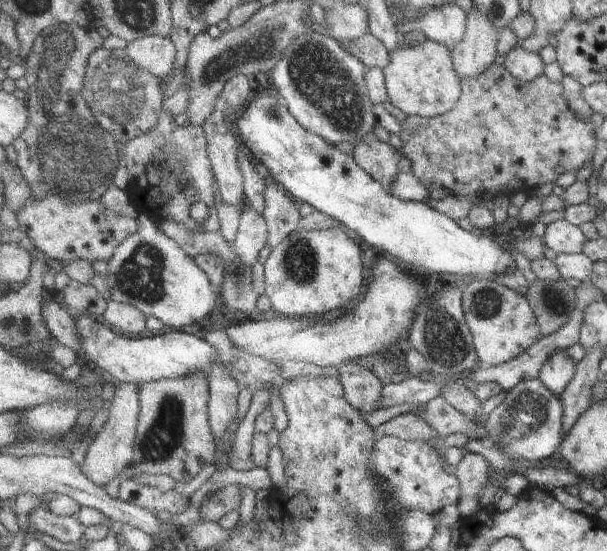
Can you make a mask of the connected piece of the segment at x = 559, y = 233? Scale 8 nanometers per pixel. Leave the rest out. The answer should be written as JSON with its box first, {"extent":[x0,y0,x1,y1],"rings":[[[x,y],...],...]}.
{"extent":[542,219,588,255],"rings":[[[559,219],[546,226],[542,240],[558,255],[559,253],[581,253],[588,238],[583,234],[581,227],[572,225],[568,220]]]}

